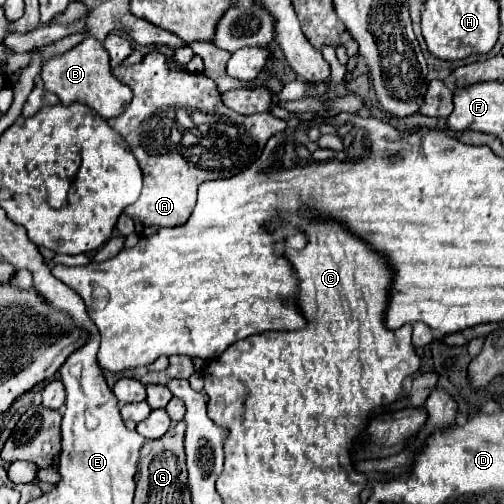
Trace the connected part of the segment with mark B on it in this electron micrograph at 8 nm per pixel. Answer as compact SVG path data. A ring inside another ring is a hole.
M92 37L84 39L68 53L48 59L42 67L40 77L44 81L44 89L48 89L50 93L56 93L60 97L60 103L64 103L64 105L70 105L74 101L86 103L104 119L122 115L132 101L132 89L112 75L108 51L102 47L100 41L96 41Z

